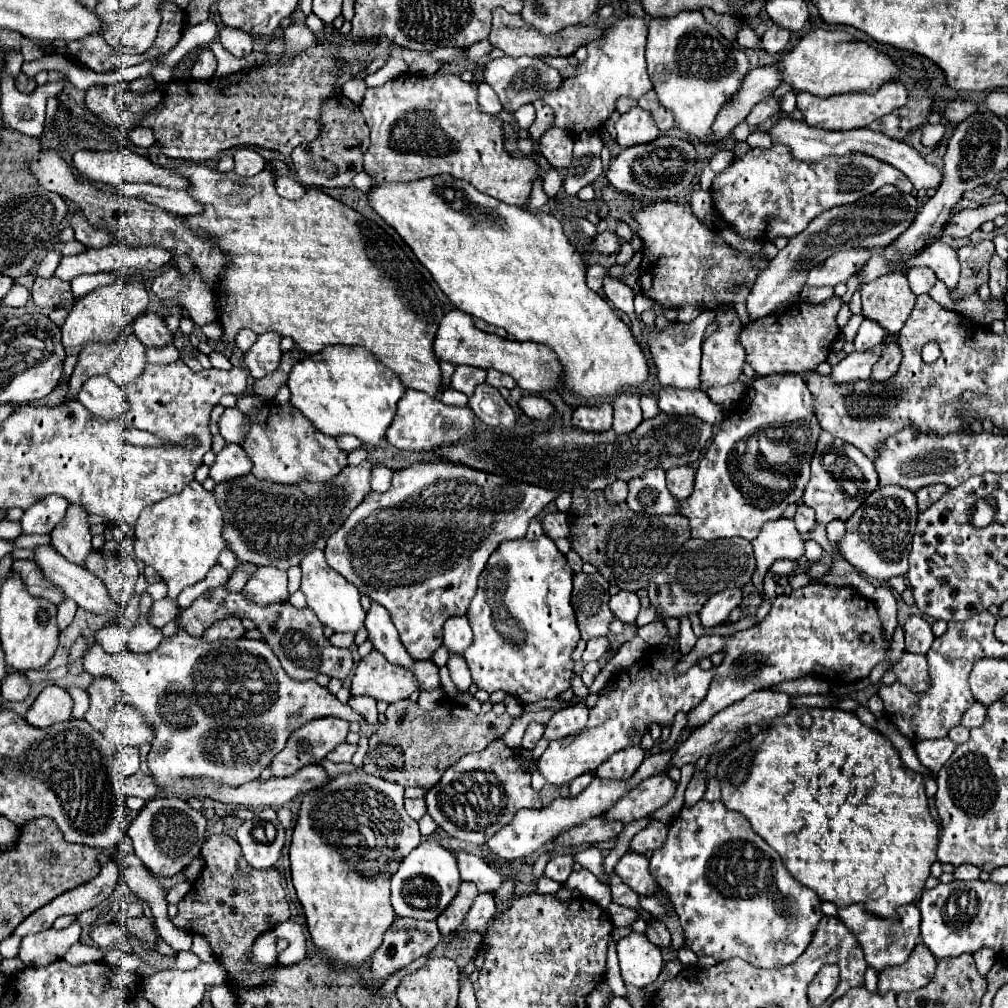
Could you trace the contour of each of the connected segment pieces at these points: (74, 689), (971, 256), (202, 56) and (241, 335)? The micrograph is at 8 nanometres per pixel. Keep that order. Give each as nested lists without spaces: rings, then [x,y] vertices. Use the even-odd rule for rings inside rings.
[[[66,686],[70,690],[70,696],[74,700],[74,718],[82,718],[88,710],[88,694],[78,686]]]
[[[984,240],[980,244],[964,246],[957,250],[961,266],[958,286],[949,295],[953,301],[961,301],[977,293],[978,286],[988,282],[988,260],[994,254],[994,244]]]
[[[206,48],[206,50],[202,50],[200,54],[198,54],[198,60],[194,62],[194,66],[192,66],[192,76],[194,78],[198,78],[198,80],[208,80],[208,78],[212,78],[214,76],[214,72],[216,72],[216,58],[214,58],[214,54]]]
[[[244,328],[242,332],[238,332],[238,336],[236,336],[234,342],[236,342],[236,346],[238,346],[242,352],[246,352],[246,350],[256,342],[256,338],[258,338],[258,336],[256,336],[254,332],[250,332],[248,328]]]

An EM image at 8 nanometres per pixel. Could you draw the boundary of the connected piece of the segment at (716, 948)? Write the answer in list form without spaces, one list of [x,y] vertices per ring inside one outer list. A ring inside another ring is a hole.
[[[698,800],[694,806],[680,810],[668,824],[666,844],[658,848],[650,860],[650,872],[672,898],[686,936],[686,946],[696,956],[712,956],[720,962],[742,958],[758,968],[786,966],[798,960],[808,948],[816,924],[824,916],[818,894],[798,884],[782,864],[782,858],[752,830],[750,822],[742,814],[728,810],[720,800]]]

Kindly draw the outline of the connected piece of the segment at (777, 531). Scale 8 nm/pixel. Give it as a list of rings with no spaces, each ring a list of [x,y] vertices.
[[[780,518],[776,522],[766,522],[760,534],[752,540],[754,546],[754,556],[756,556],[756,572],[754,572],[754,586],[756,590],[764,590],[764,576],[768,574],[770,566],[776,560],[788,558],[788,560],[798,560],[804,556],[804,540],[802,534],[796,530],[794,520]]]

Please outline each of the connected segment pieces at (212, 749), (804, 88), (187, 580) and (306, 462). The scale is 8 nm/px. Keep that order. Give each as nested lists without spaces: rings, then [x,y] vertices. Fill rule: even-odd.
[[[178,630],[178,634],[174,638],[164,638],[162,644],[158,646],[158,650],[154,650],[152,654],[132,654],[132,652],[124,652],[120,656],[112,656],[106,654],[98,642],[94,642],[82,656],[82,664],[84,670],[90,672],[92,676],[112,676],[115,683],[118,684],[118,700],[130,706],[136,706],[146,720],[150,722],[150,726],[154,728],[154,742],[152,742],[152,750],[148,754],[148,768],[152,770],[152,778],[156,782],[156,786],[160,790],[170,790],[172,782],[178,778],[210,778],[214,782],[224,782],[224,784],[246,784],[250,780],[256,780],[264,768],[270,766],[270,760],[274,760],[274,756],[286,746],[286,740],[292,736],[294,730],[298,730],[302,724],[308,724],[314,718],[342,718],[346,722],[364,722],[362,716],[358,716],[358,712],[354,712],[348,704],[342,704],[334,694],[328,692],[328,688],[322,688],[316,684],[316,680],[294,680],[290,678],[284,668],[280,666],[280,660],[274,656],[274,652],[270,650],[270,646],[266,642],[260,640],[250,640],[250,638],[240,638],[240,640],[218,640],[218,642],[202,642],[200,638],[192,638],[190,634],[186,634],[184,630]]]
[[[822,28],[802,34],[798,44],[786,52],[776,66],[780,80],[790,84],[794,94],[808,92],[822,98],[844,92],[876,92],[882,84],[900,76],[900,66],[896,66],[886,54],[874,50],[870,44],[848,36],[848,32]]]
[[[190,482],[180,494],[166,496],[166,500],[146,508],[134,526],[134,552],[144,564],[160,574],[168,588],[166,598],[172,602],[178,600],[178,594],[186,586],[200,582],[208,570],[216,566],[218,554],[224,548],[222,512],[214,504],[212,492],[204,490],[198,482]]]
[[[264,402],[260,408],[252,408],[248,414],[244,414],[250,422],[250,430],[242,442],[242,448],[246,456],[250,456],[250,462],[254,464],[252,474],[258,480],[268,482],[326,482],[332,476],[336,476],[344,466],[348,452],[340,450],[336,444],[336,438],[326,436],[318,432],[310,420],[298,412],[290,402]]]

